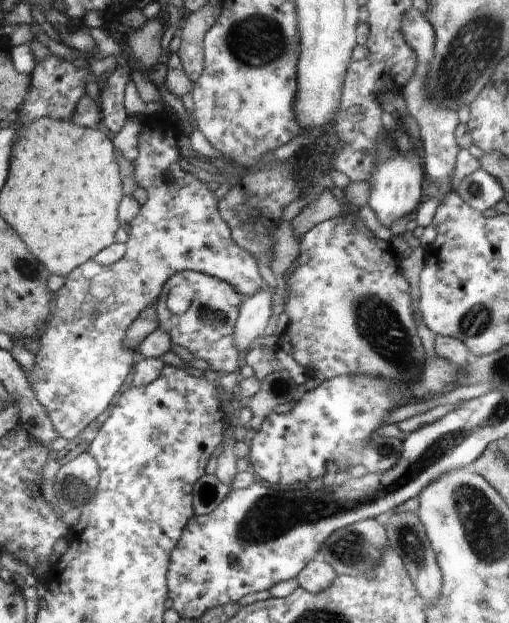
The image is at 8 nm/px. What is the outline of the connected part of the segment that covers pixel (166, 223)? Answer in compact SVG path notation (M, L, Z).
M160 114L145 116L139 133L139 157L133 162L133 175L138 186L147 191L148 199L140 205L139 213L131 221L125 255L111 265L99 265L88 259L78 265L69 275L59 293L54 293L52 314L45 331L36 337L40 342L35 355L35 365L26 371L29 387L37 401L45 409L55 432L72 440L93 419L107 409L115 394L131 372L134 349L123 347L127 328L143 313L143 309L156 303L162 285L177 272L197 272L226 281L241 293L243 299L251 297L266 285L259 274L256 258L235 243L229 226L219 213L215 192L209 191L203 179L184 172L179 166L178 137L181 128L175 120Z

